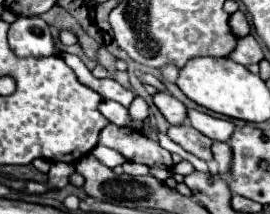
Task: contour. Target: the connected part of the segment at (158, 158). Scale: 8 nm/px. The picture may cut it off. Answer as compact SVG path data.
M149 119L144 120L142 131L116 127L116 125L110 123L102 129L98 143L106 145L110 149L116 149L128 161L142 163L142 165L148 165L148 167L168 167L170 169L172 167L172 155L166 149L162 149L156 141L144 135L144 133L150 131Z

